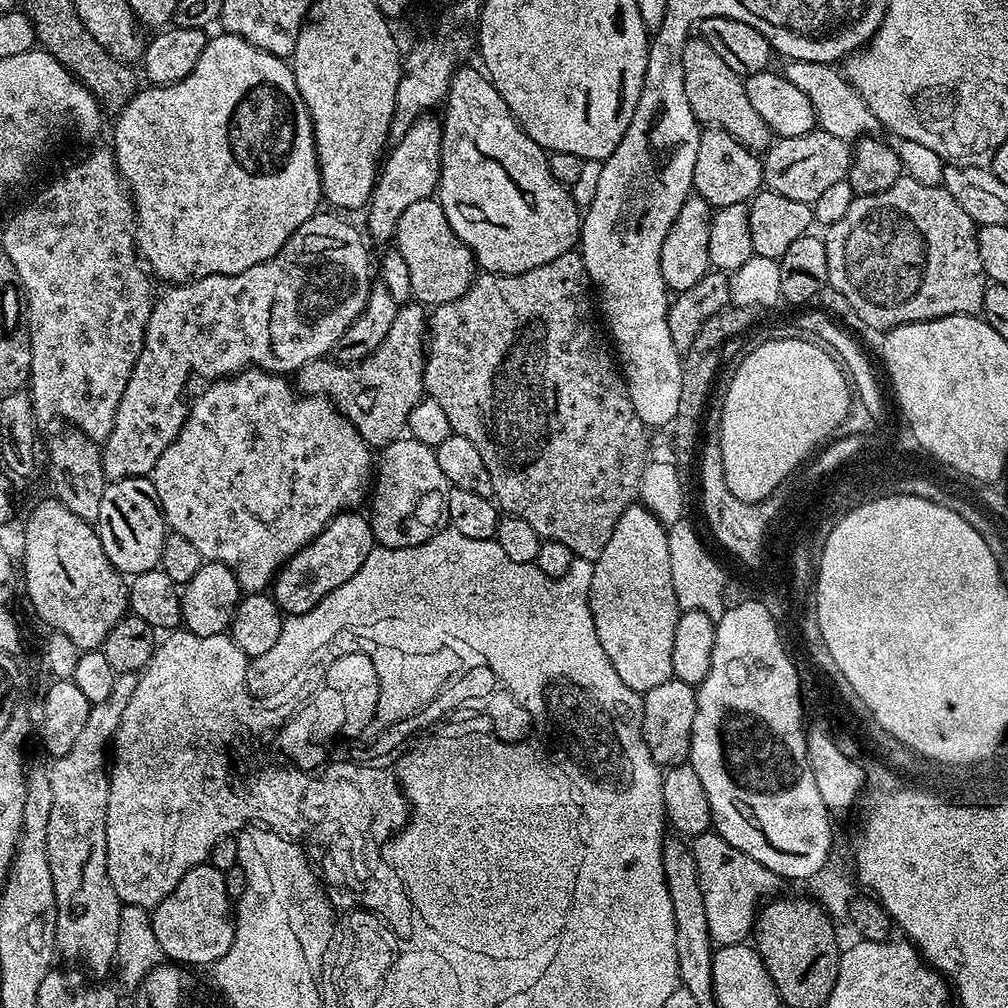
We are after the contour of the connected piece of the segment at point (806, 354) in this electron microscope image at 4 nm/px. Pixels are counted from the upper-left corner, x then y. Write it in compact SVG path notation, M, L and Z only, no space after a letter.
M768 340L758 345L737 366L724 396L724 408L719 409L722 470L726 486L730 486L730 494L747 504L769 499L782 470L787 470L790 462L795 462L798 454L805 452L806 446L821 447L824 432L830 431L832 424L838 423L840 416L847 412L850 412L850 406L846 402L844 384L836 368L829 363L828 356L816 348L794 346L794 342L775 346Z

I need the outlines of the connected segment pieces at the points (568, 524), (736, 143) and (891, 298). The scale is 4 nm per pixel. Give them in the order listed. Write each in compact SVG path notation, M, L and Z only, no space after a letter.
M579 251L563 252L558 258L534 270L526 270L509 276L484 272L477 275L472 281L470 290L462 294L462 298L454 298L454 302L437 304L431 309L430 319L426 324L430 343L427 345L424 361L425 393L431 400L438 402L438 406L442 406L453 433L462 438L470 438L470 442L478 446L478 454L482 454L482 462L486 462L486 470L490 470L490 478L494 482L492 496L495 503L507 515L522 518L522 522L530 522L530 526L534 526L534 530L544 540L557 540L562 542L562 546L570 546L575 559L593 562L599 558L602 550L606 550L606 542L610 542L610 534L614 534L614 526L620 521L624 511L637 503L644 465L650 460L648 456L649 429L642 422L642 418L638 418L621 369L606 340L606 345L604 345L604 340L600 337L599 330L596 329L596 316L598 320L598 312L594 307L594 292L590 287L588 271Z
M705 127L700 134L698 162L694 166L692 186L695 195L700 196L713 209L748 204L764 182L764 166L761 157L747 148L738 138L721 128Z
M903 174L898 177L889 189L882 190L881 193L866 193L857 195L856 201L850 206L845 217L840 221L827 225L828 236L823 237L826 246L826 266L828 267L828 284L838 294L846 297L846 302L850 302L852 307L851 315L857 316L868 328L881 328L887 330L896 328L900 324L913 324L923 320L937 320L947 316L980 316L984 311L984 295L989 286L989 278L984 272L982 258L978 258L978 238L976 237L978 225L966 214L965 210L959 206L958 202L948 193L943 186L924 186L914 177Z

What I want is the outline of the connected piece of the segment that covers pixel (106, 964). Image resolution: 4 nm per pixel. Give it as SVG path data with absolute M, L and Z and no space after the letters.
M122 672L117 675L114 686L110 690L110 694L102 702L93 704L90 710L90 718L86 718L86 723L82 729L82 735L79 736L74 746L70 746L70 754L55 757L51 761L52 772L47 773L50 787L54 790L54 803L50 809L50 826L48 827L48 861L50 862L50 874L53 875L53 888L56 895L56 905L54 907L54 941L55 947L58 949L59 955L62 957L69 956L72 960L77 960L89 973L92 972L108 972L113 971L116 963L116 951L118 950L118 924L121 902L118 894L114 890L114 882L110 882L110 874L108 873L108 859L106 858L106 818L108 817L108 785L110 783L110 745L116 739L116 732L120 729L122 722L122 713L126 711L126 706L130 703L130 698L134 694L134 686L138 679L135 672Z

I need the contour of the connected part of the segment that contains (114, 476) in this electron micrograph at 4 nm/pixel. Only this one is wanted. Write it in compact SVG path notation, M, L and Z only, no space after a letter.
M317 210L310 219L306 222L302 222L302 226L298 226L298 230L294 230L294 234L284 243L278 250L278 254L274 254L270 258L266 258L266 262L258 262L258 266L250 266L250 270L242 270L238 274L214 274L213 276L207 276L201 280L192 280L189 284L177 284L175 286L169 287L167 290L169 292L159 293L158 299L153 303L152 313L150 314L150 322L146 322L146 334L144 335L144 341L142 342L142 354L138 354L138 362L134 366L134 374L130 374L130 382L126 382L126 391L122 394L122 402L118 402L118 414L114 416L114 426L110 430L107 440L103 441L102 444L102 466L104 467L105 477L109 481L113 480L124 480L128 476L142 476L147 477L154 470L154 466L158 462L158 458L162 458L162 450L166 450L166 446L170 446L170 442L174 442L174 438L178 438L178 434L182 430L184 425L184 419L188 416L188 410L190 407L189 401L186 399L184 401L184 391L188 388L188 379L191 378L192 372L197 372L200 376L208 376L207 378L223 378L226 376L235 376L237 372L243 372L246 368L263 368L265 372L274 372L277 374L295 374L299 368L306 366L306 362L311 360L319 360L321 358L327 357L329 353L333 351L336 347L336 343L342 338L342 334L346 334L346 330L350 330L350 326L353 322L357 320L362 314L362 310L366 306L368 301L368 289L372 287L374 283L374 276L368 273L368 248L364 245L365 237L362 235L360 237L360 232L352 224L347 224L343 220L343 215L333 214L331 211L324 212L325 210Z

